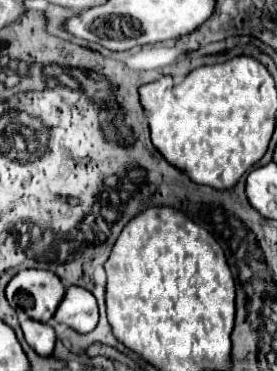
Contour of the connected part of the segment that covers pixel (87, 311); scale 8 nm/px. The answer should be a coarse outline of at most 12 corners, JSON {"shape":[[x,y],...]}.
{"shape":[[68,287],[56,323],[78,333],[98,325],[98,305],[90,291]]}

